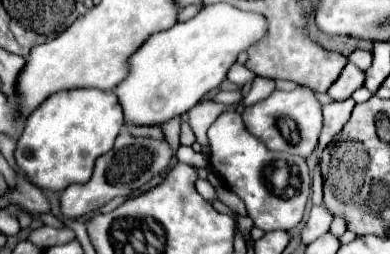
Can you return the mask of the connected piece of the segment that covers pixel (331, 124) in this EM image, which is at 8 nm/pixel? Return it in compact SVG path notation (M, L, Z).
M344 99L344 101L334 101L322 107L322 115L324 115L324 127L320 133L320 149L324 149L334 135L338 135L342 131L342 127L346 125L346 121L350 119L350 113L354 109L354 99Z

